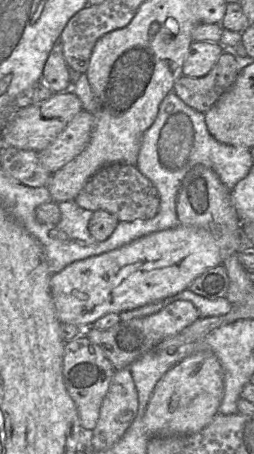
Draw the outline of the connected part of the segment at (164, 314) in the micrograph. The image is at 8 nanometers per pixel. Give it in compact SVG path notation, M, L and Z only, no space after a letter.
M175 301L155 314L119 322L107 330L94 327L85 328L85 335L91 342L98 345L115 370L128 368L137 358L153 349L161 341L180 333L183 329L200 318L197 308L190 301Z

